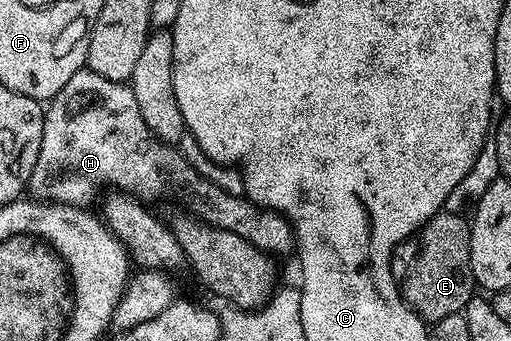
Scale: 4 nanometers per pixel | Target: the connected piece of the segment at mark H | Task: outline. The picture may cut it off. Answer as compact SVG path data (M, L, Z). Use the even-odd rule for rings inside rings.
M84 67L81 71L77 71L77 75L73 75L73 79L69 79L69 83L65 83L65 87L61 87L61 91L57 91L57 95L51 98L49 104L46 106L43 115L43 134L41 135L41 151L37 155L37 163L33 163L33 171L31 178L27 180L26 188L29 190L30 196L40 203L50 203L52 205L60 206L74 206L74 207L91 207L95 201L95 196L102 191L106 185L115 185L116 190L134 195L138 200L144 203L152 203L151 201L171 201L174 197L179 197L183 193L183 205L188 214L192 217L198 217L199 220L217 227L221 231L233 231L233 235L241 235L241 239L245 239L249 243L253 243L253 247L257 247L262 252L268 255L276 255L275 253L292 252L293 249L293 234L291 231L291 224L288 223L286 217L280 213L274 213L272 209L263 209L259 205L255 205L247 198L246 195L240 195L238 192L230 193L227 189L222 189L215 181L210 181L203 173L198 173L193 166L187 165L187 161L178 153L174 144L158 141L154 135L147 129L145 119L141 119L141 110L137 107L137 99L133 99L133 91L130 84L114 81L113 79L105 79L105 75L97 75L93 70Z

